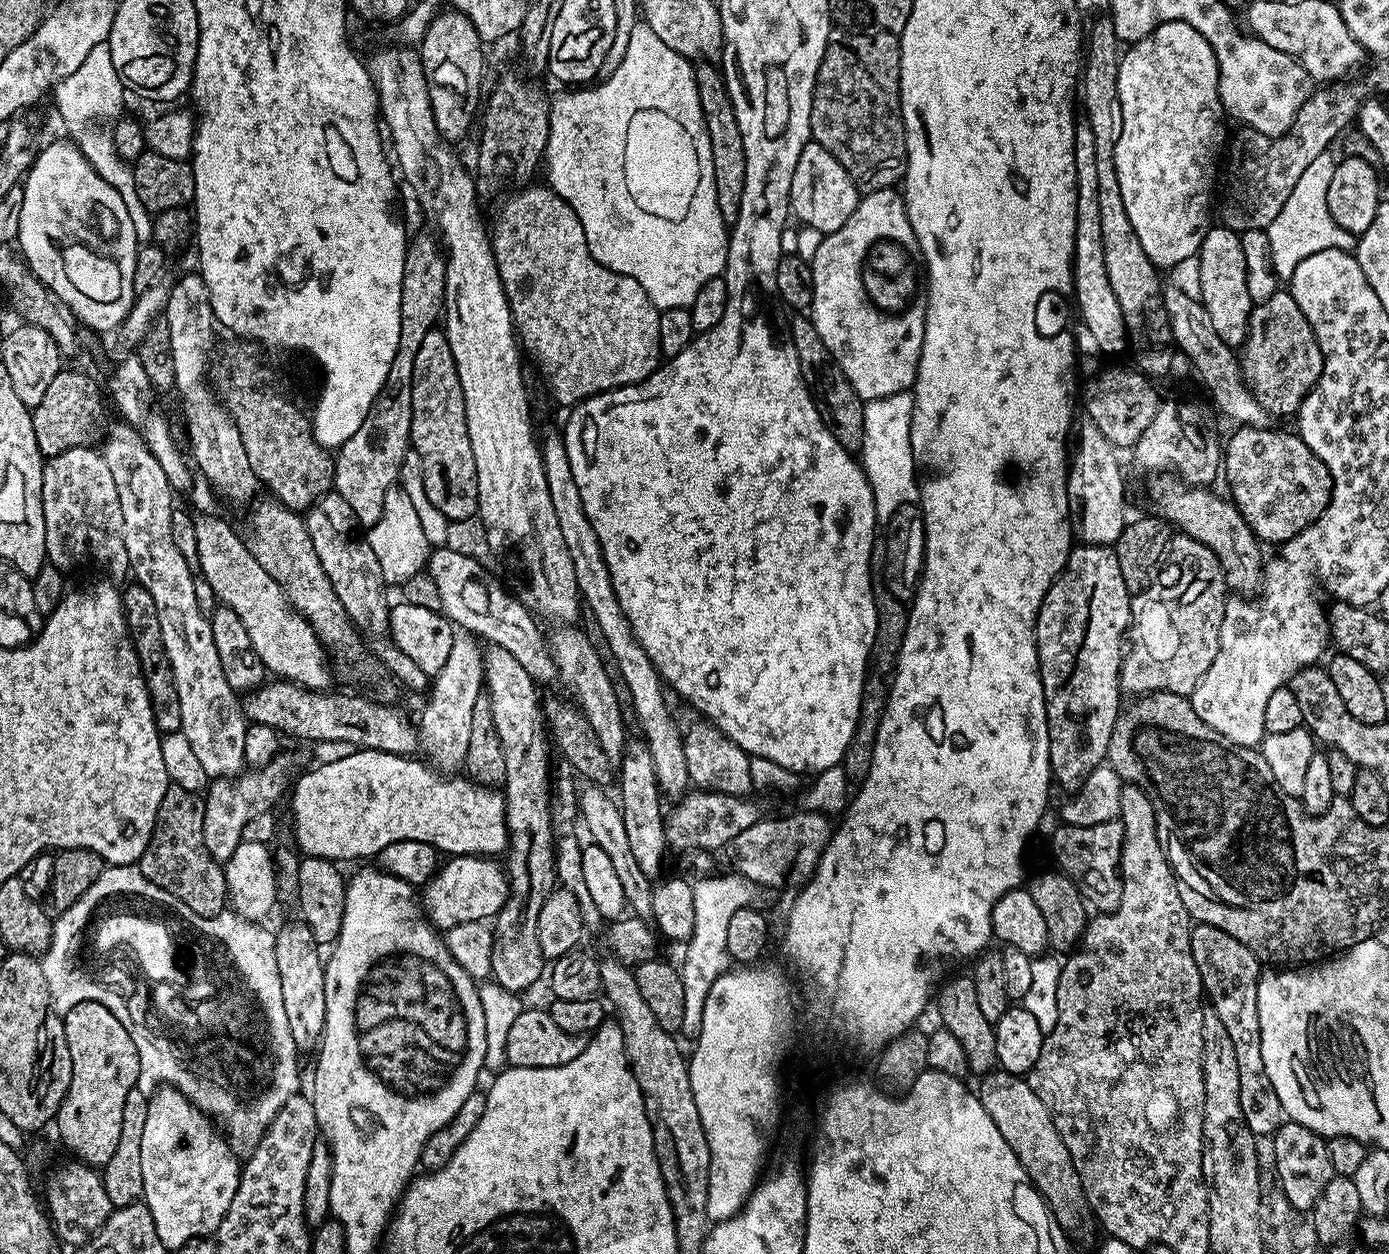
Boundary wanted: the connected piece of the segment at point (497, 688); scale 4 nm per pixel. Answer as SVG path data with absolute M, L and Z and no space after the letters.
M495 646L485 647L483 653L484 688L494 710L494 722L506 758L502 791L508 822L508 897L494 918L491 979L510 992L524 994L546 972L542 946L538 946L538 914L542 914L542 902L546 902L558 884L556 846L552 836L554 788L550 781L554 771L552 756L548 753L550 732L544 719L541 693L536 693L538 685L526 670L522 670L518 658L514 658L510 650Z

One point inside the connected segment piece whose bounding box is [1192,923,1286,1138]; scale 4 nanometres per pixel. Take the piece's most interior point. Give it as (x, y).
(1230, 972)

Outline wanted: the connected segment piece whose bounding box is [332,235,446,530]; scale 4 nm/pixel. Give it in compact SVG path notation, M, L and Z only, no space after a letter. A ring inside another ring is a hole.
M415 236L408 242L402 274L402 306L400 307L400 333L394 362L390 362L390 374L374 398L362 426L340 445L334 456L332 483L334 491L354 510L357 525L367 530L382 517L382 504L386 490L400 479L400 467L410 450L412 438L412 379L414 358L422 347L422 338L437 327L444 310L445 253L437 237Z

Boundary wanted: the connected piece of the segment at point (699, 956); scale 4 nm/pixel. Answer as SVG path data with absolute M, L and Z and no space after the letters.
M731 874L732 876L708 876L705 880L695 881L692 884L692 893L694 894L694 930L692 931L692 937L686 941L686 947L688 948L684 952L684 964L682 963L682 968L685 973L688 972L712 972L711 974L719 974L721 972L729 971L730 968L730 957L728 955L728 951L725 950L726 946L726 926L730 926L730 918L734 915L738 910L742 910L743 908L749 907L753 903L752 900L756 896L756 892L758 892L757 885L753 884L751 880L748 880L742 875L739 874Z

